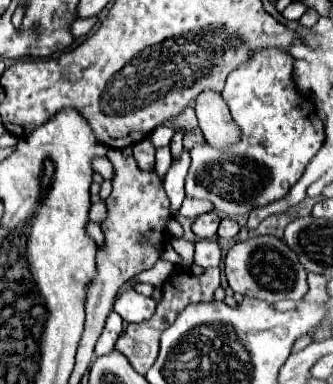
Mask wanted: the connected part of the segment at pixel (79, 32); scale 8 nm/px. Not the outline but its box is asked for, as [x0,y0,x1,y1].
[70,17,96,37]

